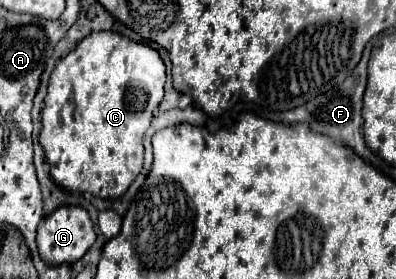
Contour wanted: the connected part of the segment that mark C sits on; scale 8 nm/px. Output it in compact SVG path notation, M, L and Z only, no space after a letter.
M91 32L87 38L83 38L75 50L71 50L65 58L61 58L51 74L49 80L49 88L47 88L47 96L45 96L45 108L41 112L41 134L39 134L39 142L43 146L45 152L45 160L51 166L51 178L65 190L77 190L77 192L91 192L93 196L99 198L119 198L121 194L127 192L127 188L131 186L131 182L137 178L137 174L143 168L143 136L151 124L153 118L153 110L159 106L161 98L163 98L163 84L165 84L165 64L159 56L157 50L153 50L147 44L139 44L133 42L127 36L121 36L117 32Z

